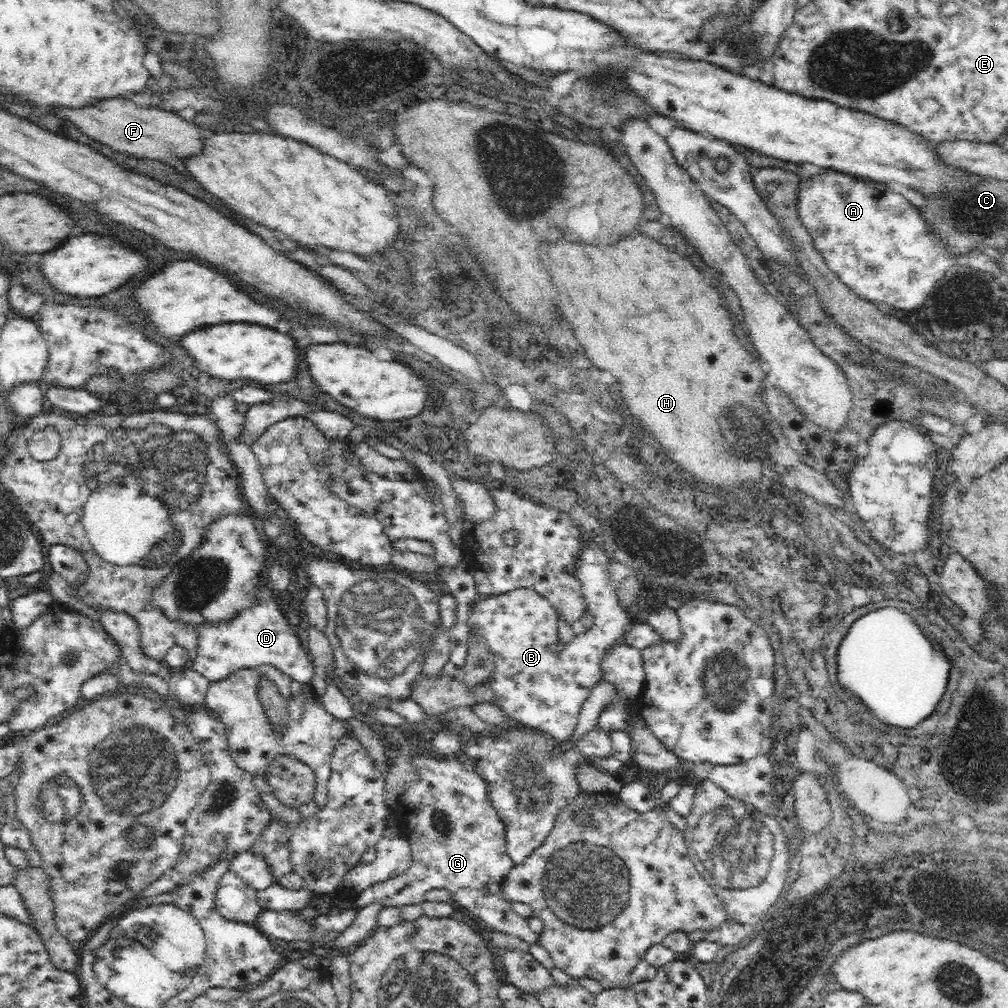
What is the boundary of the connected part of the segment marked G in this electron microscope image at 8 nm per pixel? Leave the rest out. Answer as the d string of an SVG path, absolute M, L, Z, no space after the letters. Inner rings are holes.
M419 755L413 758L413 762L419 771L420 781L411 782L407 793L402 798L402 803L406 804L408 810L412 812L406 816L408 840L412 840L412 864L408 870L396 878L360 889L354 896L355 906L362 907L372 900L381 900L388 906L420 905L424 892L444 889L451 901L456 900L462 907L478 916L486 926L493 928L500 935L514 936L532 948L539 942L539 934L530 928L528 919L514 912L513 902L508 900L505 892L508 873L516 864L507 852L504 825L491 805L485 783L469 767L469 764L460 762L456 758L437 760Z

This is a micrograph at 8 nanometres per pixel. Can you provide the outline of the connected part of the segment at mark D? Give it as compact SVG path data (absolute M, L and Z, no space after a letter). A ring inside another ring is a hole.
M268 581L264 582L264 590L259 595L259 603L255 604L251 610L244 611L239 618L231 620L230 623L220 623L216 626L204 626L197 628L199 632L197 657L193 660L192 669L200 676L209 680L210 683L222 680L224 677L232 674L234 670L240 668L252 668L252 666L260 664L274 664L276 668L288 673L297 683L310 683L310 679L314 674L314 662L307 645L304 645L295 627L288 623L288 620L282 615L278 609L274 597L276 591L272 589Z

